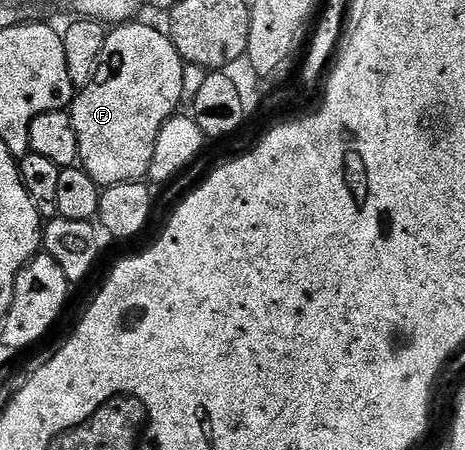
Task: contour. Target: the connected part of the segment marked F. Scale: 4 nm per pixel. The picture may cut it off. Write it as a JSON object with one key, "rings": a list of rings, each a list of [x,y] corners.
{"rings":[[[139,22],[120,23],[108,30],[99,68],[95,70],[90,85],[76,94],[69,108],[73,129],[77,133],[79,163],[103,189],[118,183],[138,183],[150,176],[157,133],[161,133],[161,125],[165,125],[165,121],[180,110],[185,62],[167,33]]]}

